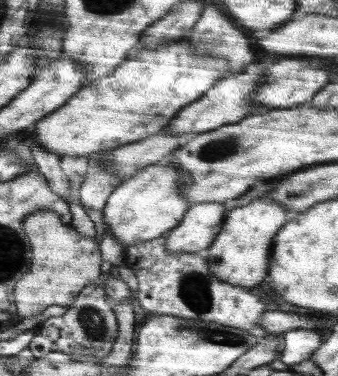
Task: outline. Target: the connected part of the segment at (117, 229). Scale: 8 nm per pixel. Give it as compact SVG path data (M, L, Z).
M163 161L150 165L128 178L110 197L103 211L104 221L118 241L126 249L136 243L149 242L183 223L193 202L183 195L184 172L176 165Z

